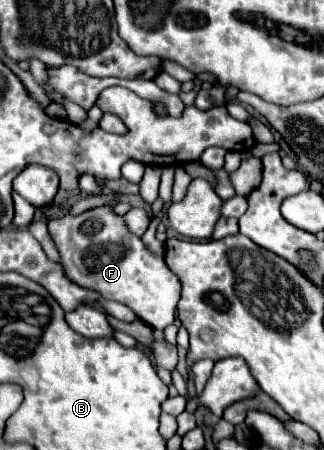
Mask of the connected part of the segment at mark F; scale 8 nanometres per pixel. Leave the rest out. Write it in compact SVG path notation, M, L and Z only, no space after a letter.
M95 207L79 215L65 215L49 221L49 233L59 249L61 265L71 281L95 289L103 299L127 305L141 321L163 331L175 321L175 309L181 295L181 281L167 269L165 261L153 255L139 237L129 233L123 217L111 213L111 207Z

